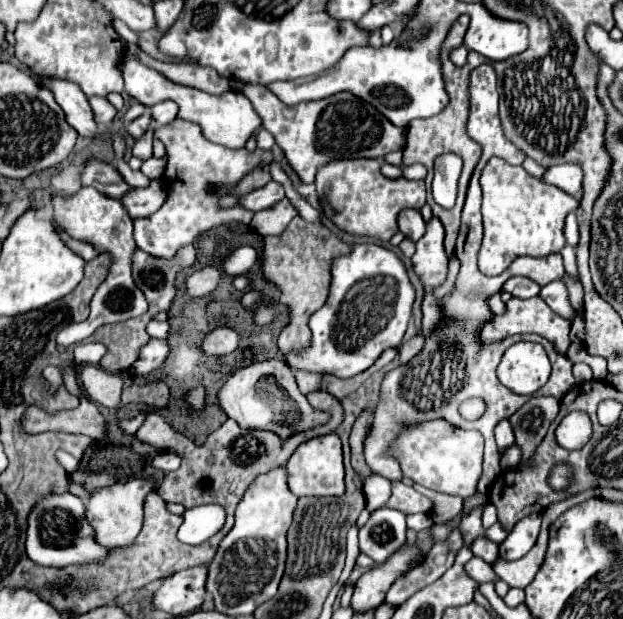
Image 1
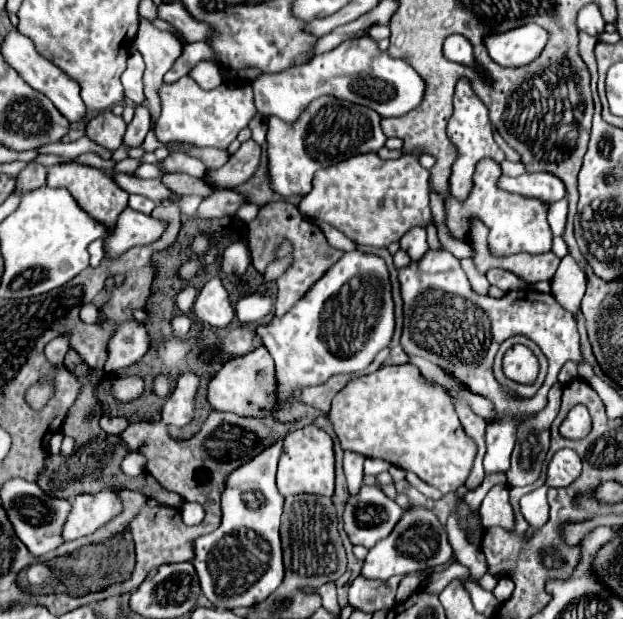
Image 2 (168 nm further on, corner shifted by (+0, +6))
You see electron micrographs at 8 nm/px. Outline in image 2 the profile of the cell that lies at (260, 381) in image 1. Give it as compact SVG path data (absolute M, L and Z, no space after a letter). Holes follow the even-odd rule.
M264 346L252 350L250 354L244 356L236 356L230 358L218 372L216 376L210 380L208 384L208 402L214 410L220 412L232 412L238 416L254 416L254 418L262 418L262 416L270 416L276 408L274 402L274 388L276 388L276 380L274 380L274 362L270 360L270 354L266 352Z

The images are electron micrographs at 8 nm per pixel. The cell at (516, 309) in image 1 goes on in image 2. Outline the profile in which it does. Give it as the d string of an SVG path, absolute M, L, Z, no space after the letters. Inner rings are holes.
M428 250L418 264L410 264L398 272L398 282L404 302L404 328L400 336L404 352L408 356L430 360L444 372L456 376L472 394L484 396L494 404L494 412L498 416L486 420L484 472L506 472L510 468L510 454L520 422L544 410L548 402L546 394L558 380L562 366L568 360L576 364L582 360L580 338L572 312L562 308L552 294L540 294L532 286L510 290L502 298L480 296L472 290L464 270L460 268L460 260L456 260L448 250ZM516 334L534 340L548 358L546 380L530 398L522 398L514 390L504 388L492 372L498 346Z

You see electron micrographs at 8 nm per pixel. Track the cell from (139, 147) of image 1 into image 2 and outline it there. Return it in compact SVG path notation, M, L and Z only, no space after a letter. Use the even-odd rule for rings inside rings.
M140 16L140 30L134 44L146 62L144 72L144 94L148 98L148 110L154 118L160 116L158 88L162 86L162 76L172 68L176 58L182 54L182 44L174 34L158 30L148 18Z

